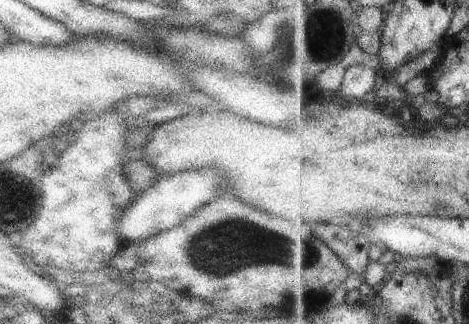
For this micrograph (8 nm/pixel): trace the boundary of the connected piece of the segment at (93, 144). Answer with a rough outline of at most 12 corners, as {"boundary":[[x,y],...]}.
{"boundary":[[87,120],[16,239],[42,269],[108,268],[138,195],[126,128]]}

